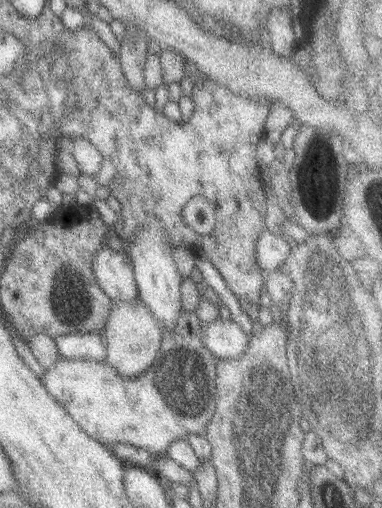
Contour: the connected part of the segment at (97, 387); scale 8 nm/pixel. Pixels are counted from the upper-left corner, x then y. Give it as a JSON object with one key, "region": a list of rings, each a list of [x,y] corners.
{"region":[[[59,358],[43,373],[41,383],[56,404],[72,416],[86,436],[92,436],[104,446],[118,442],[147,450],[154,456],[163,455],[173,440],[185,440],[189,434],[201,435],[211,419],[208,412],[200,416],[180,416],[173,408],[168,408],[152,382],[154,370],[150,367],[135,377],[120,378],[102,362]]]}

